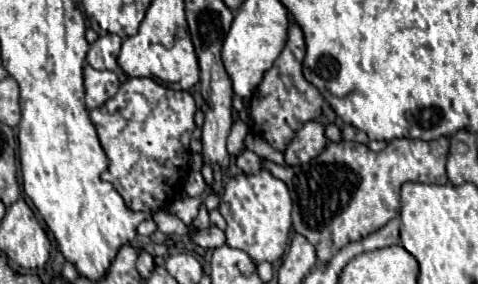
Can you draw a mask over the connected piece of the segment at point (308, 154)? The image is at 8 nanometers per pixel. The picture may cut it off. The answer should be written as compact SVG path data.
M307 121L285 149L285 165L303 165L317 157L325 149L325 145L327 139L323 135L323 125L317 121Z

